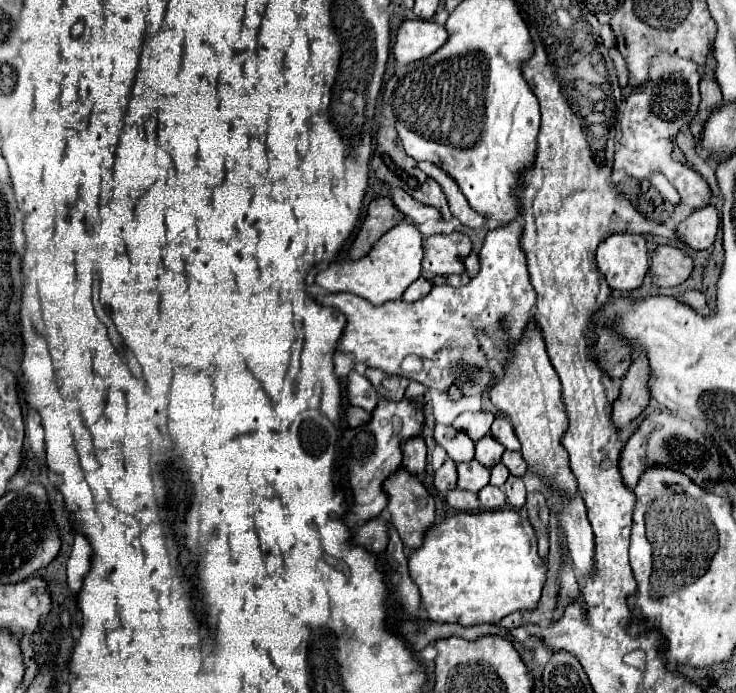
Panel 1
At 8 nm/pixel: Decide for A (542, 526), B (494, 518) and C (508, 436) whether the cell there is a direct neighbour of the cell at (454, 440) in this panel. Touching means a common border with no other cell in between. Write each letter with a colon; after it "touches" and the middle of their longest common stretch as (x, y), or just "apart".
A: apart
B: apart
C: apart

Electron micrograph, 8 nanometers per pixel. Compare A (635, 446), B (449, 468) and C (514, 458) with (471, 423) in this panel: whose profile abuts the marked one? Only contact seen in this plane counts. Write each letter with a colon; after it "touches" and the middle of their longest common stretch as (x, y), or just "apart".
A: apart
B: apart
C: apart

